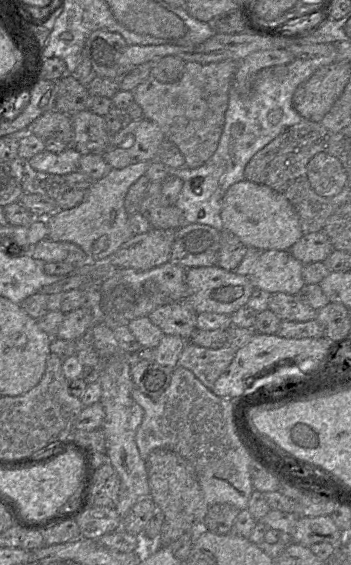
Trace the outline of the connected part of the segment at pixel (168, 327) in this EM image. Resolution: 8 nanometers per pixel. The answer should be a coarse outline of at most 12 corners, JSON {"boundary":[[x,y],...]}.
{"boundary":[[179,301],[157,307],[148,318],[164,335],[189,340],[198,313]]}

